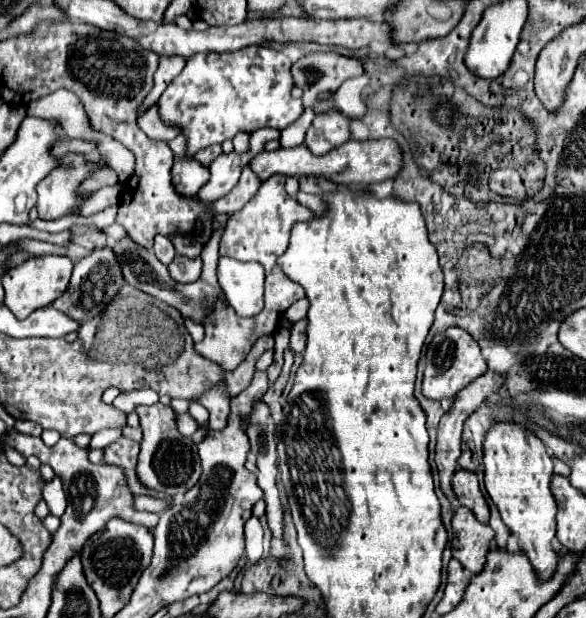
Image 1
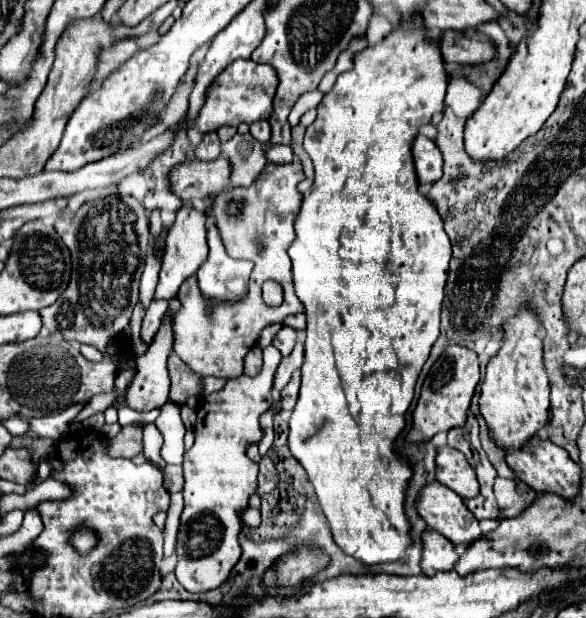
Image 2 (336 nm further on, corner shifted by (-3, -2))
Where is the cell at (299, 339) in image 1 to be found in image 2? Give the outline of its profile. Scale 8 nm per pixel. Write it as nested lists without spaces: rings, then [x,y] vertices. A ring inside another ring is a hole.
[[[301,333],[295,349],[291,351],[291,355],[287,355],[287,357],[281,359],[281,363],[277,367],[277,373],[275,373],[275,381],[273,381],[273,389],[275,391],[281,391],[289,383],[293,371],[303,365],[303,341],[305,341],[305,337]]]

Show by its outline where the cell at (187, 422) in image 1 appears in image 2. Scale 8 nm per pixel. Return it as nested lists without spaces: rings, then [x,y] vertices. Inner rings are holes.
[[[167,401],[159,409],[159,417],[155,425],[159,427],[163,435],[163,447],[161,447],[161,457],[169,465],[181,465],[183,463],[183,435],[185,427],[181,421],[181,407],[175,405],[173,401]]]

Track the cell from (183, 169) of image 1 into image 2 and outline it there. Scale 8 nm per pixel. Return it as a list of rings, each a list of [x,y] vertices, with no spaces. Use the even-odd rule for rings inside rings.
[[[181,207],[177,211],[177,219],[169,229],[167,235],[167,251],[163,257],[163,269],[159,273],[159,285],[155,291],[155,299],[165,299],[171,301],[177,297],[177,291],[181,287],[181,283],[195,275],[195,271],[199,269],[199,263],[203,263],[207,259],[207,241],[205,241],[205,213],[197,211],[197,209],[185,209]]]

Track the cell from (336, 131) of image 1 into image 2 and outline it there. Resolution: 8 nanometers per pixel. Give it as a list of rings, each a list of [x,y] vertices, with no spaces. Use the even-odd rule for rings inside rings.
[[[415,13],[409,17],[407,29],[403,25],[397,25],[391,29],[391,33],[383,41],[355,53],[353,69],[337,77],[337,83],[333,85],[333,89],[323,97],[323,101],[317,107],[317,119],[305,131],[303,147],[315,165],[315,181],[313,181],[311,191],[305,193],[299,217],[295,221],[297,237],[295,237],[293,245],[289,247],[289,257],[293,261],[295,293],[301,299],[301,303],[305,305],[305,315],[307,315],[305,363],[301,367],[303,381],[301,381],[299,401],[297,401],[291,421],[289,421],[289,449],[301,461],[301,465],[307,471],[307,477],[311,479],[311,483],[315,487],[315,495],[331,525],[335,543],[347,555],[359,559],[365,565],[405,559],[405,549],[409,547],[409,521],[403,511],[403,501],[405,501],[407,481],[411,479],[411,467],[405,467],[403,465],[405,461],[393,453],[393,441],[405,427],[405,413],[413,401],[413,389],[415,389],[417,377],[421,373],[423,363],[429,357],[433,343],[439,337],[439,313],[441,313],[443,287],[447,281],[449,259],[451,259],[451,243],[449,243],[447,233],[443,231],[443,219],[437,213],[435,205],[425,195],[421,195],[417,189],[419,183],[417,183],[417,173],[415,173],[415,165],[413,165],[411,145],[413,145],[413,139],[417,137],[419,127],[425,123],[431,123],[435,113],[443,113],[443,99],[445,99],[447,83],[449,83],[449,73],[445,71],[445,65],[443,65],[439,41],[427,37],[423,17],[419,13]]]

